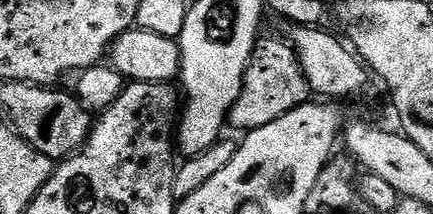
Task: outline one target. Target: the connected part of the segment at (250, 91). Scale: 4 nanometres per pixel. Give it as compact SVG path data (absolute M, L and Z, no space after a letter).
M266 35L258 39L245 76L241 79L241 91L237 94L232 108L229 109L228 123L240 130L252 130L267 126L267 122L275 122L275 118L283 118L291 110L301 104L310 103L311 89L303 74L301 58L296 48L288 39L280 40L277 36Z

